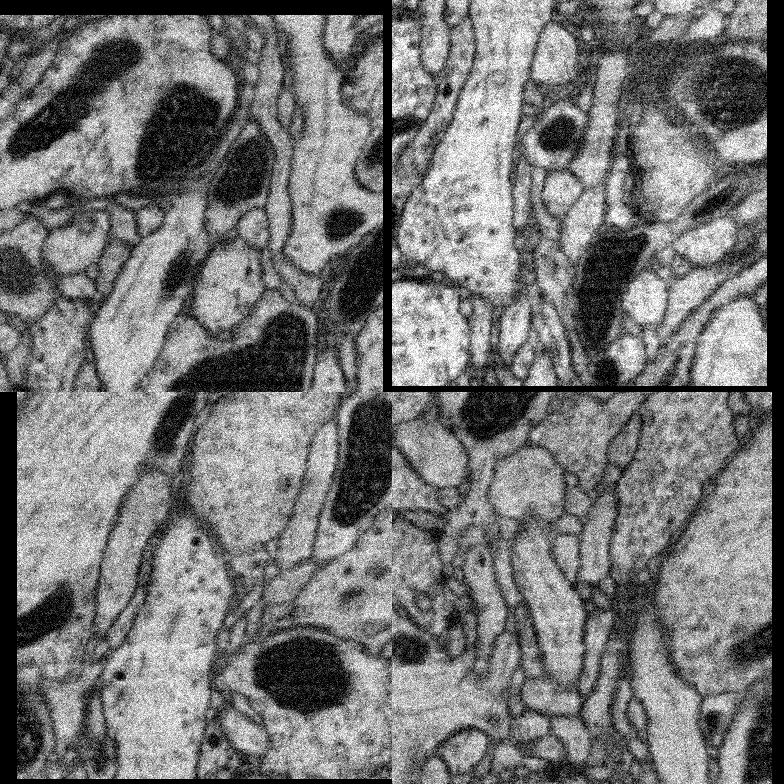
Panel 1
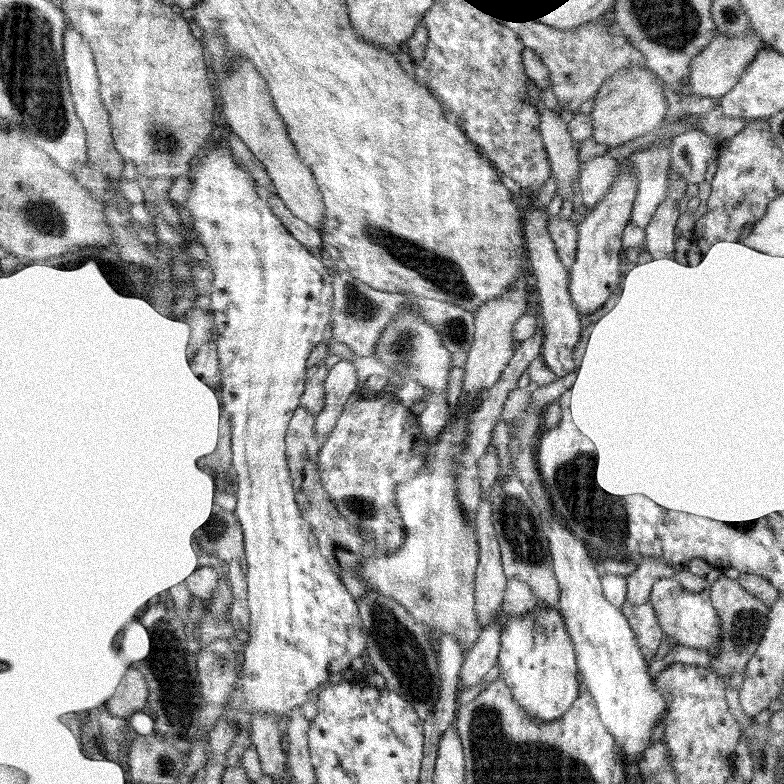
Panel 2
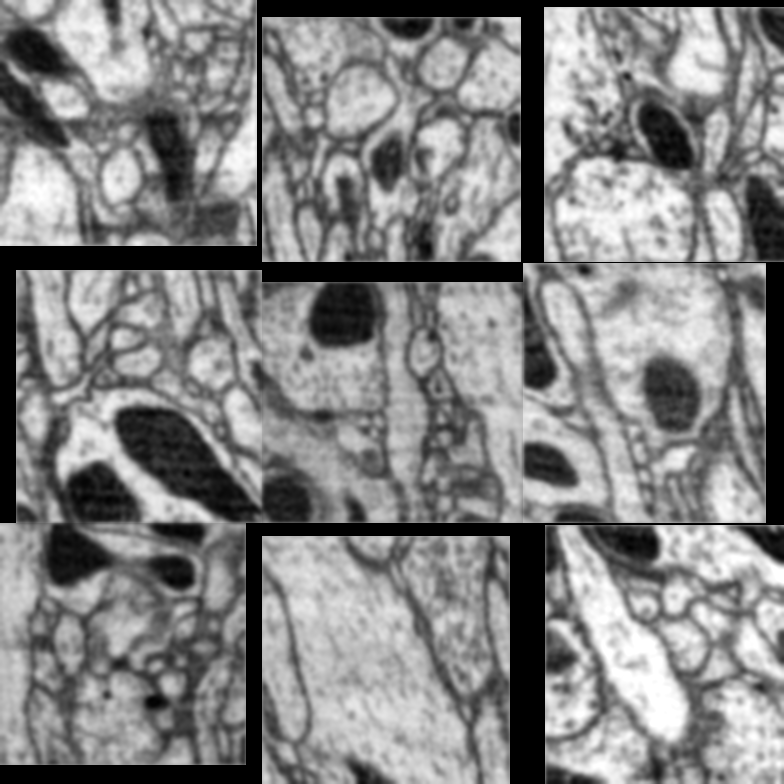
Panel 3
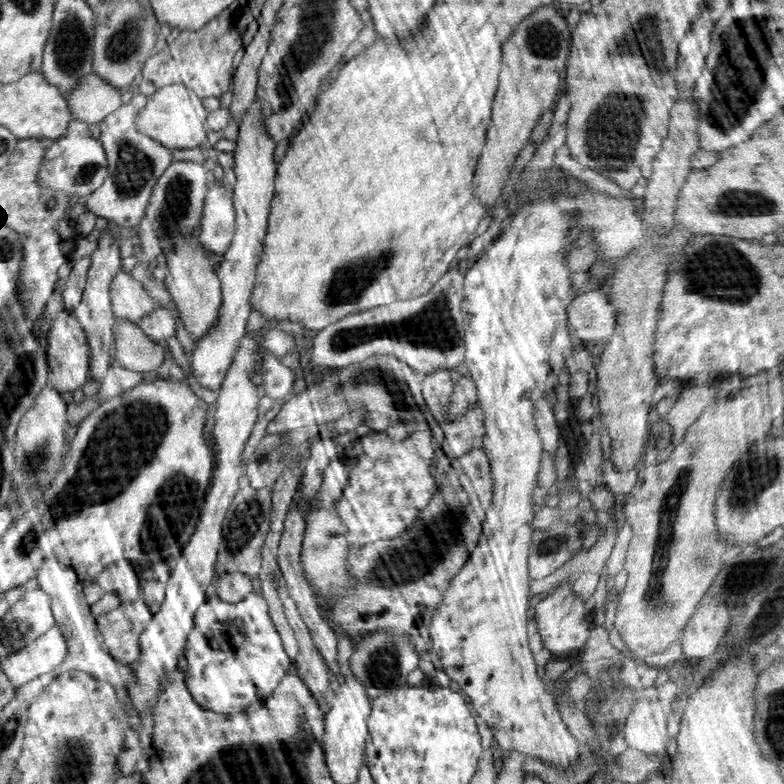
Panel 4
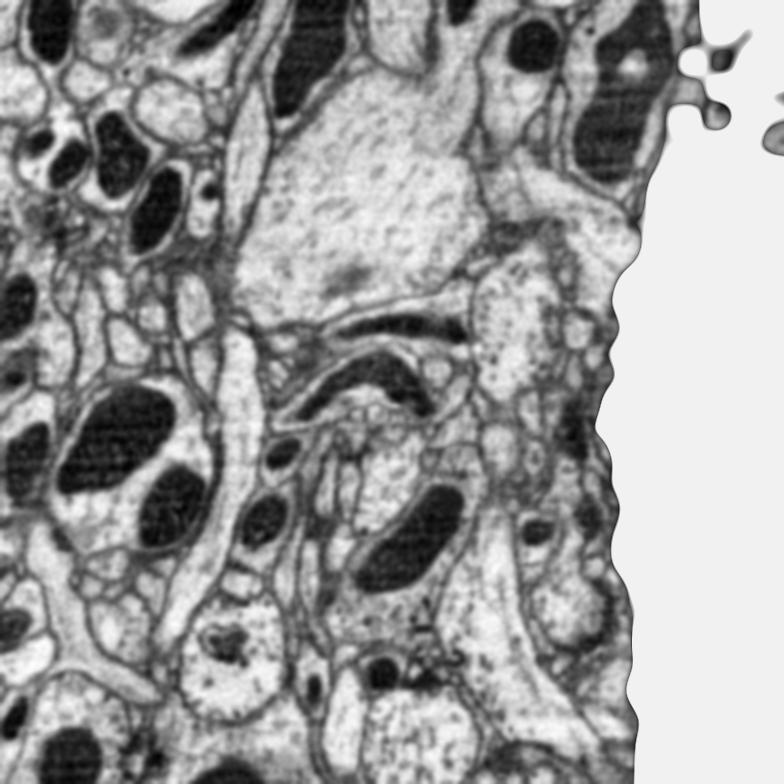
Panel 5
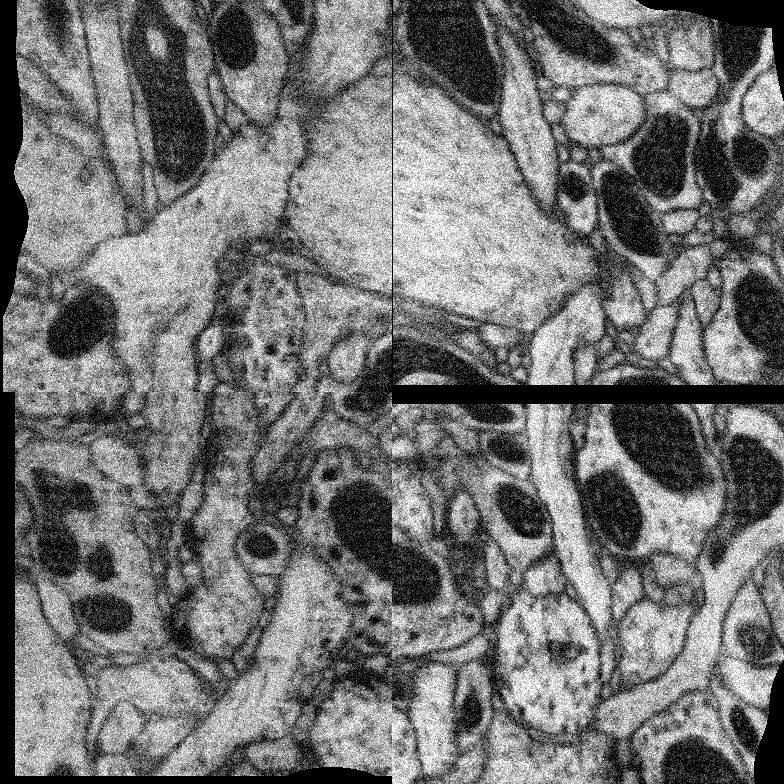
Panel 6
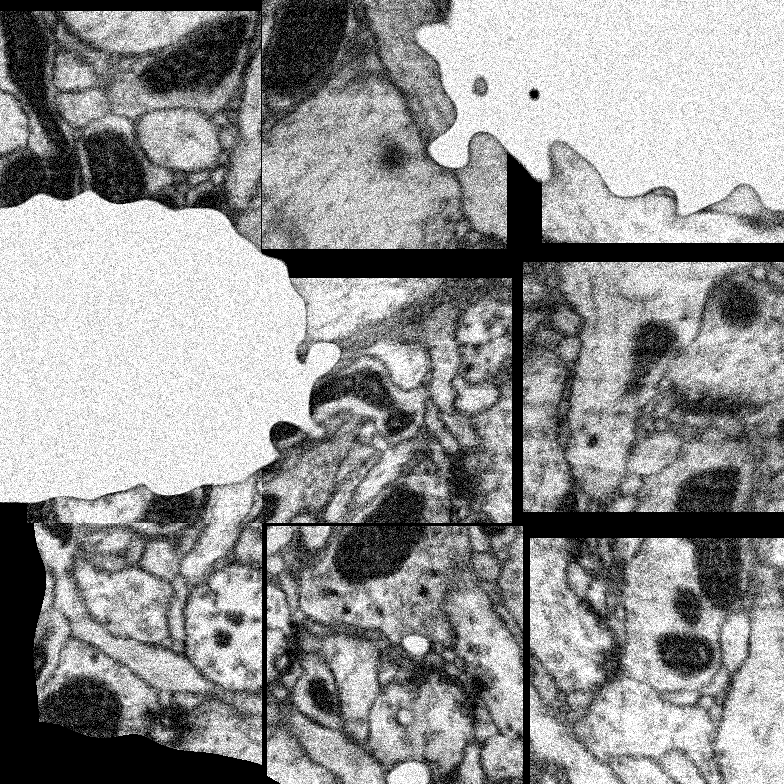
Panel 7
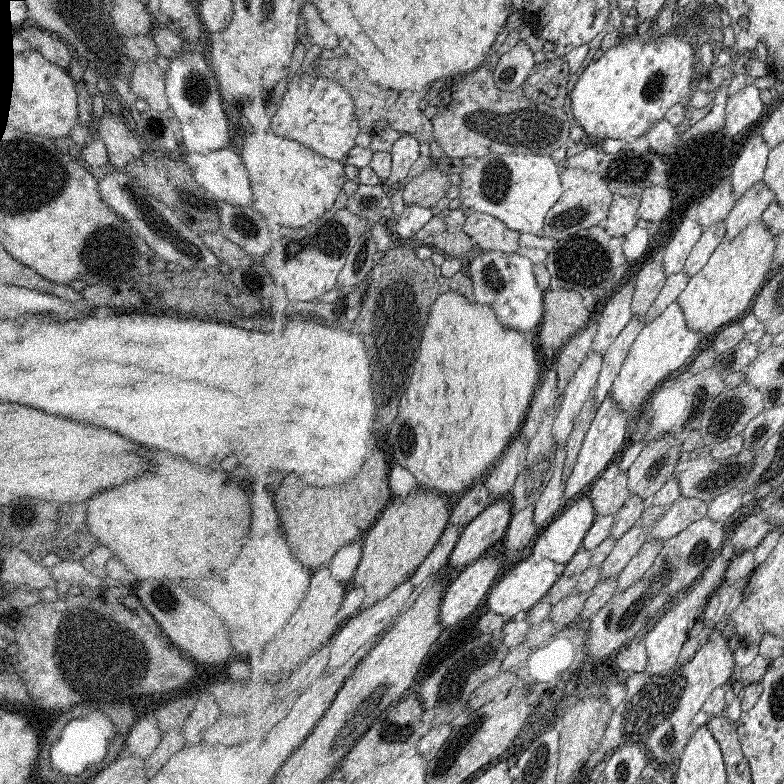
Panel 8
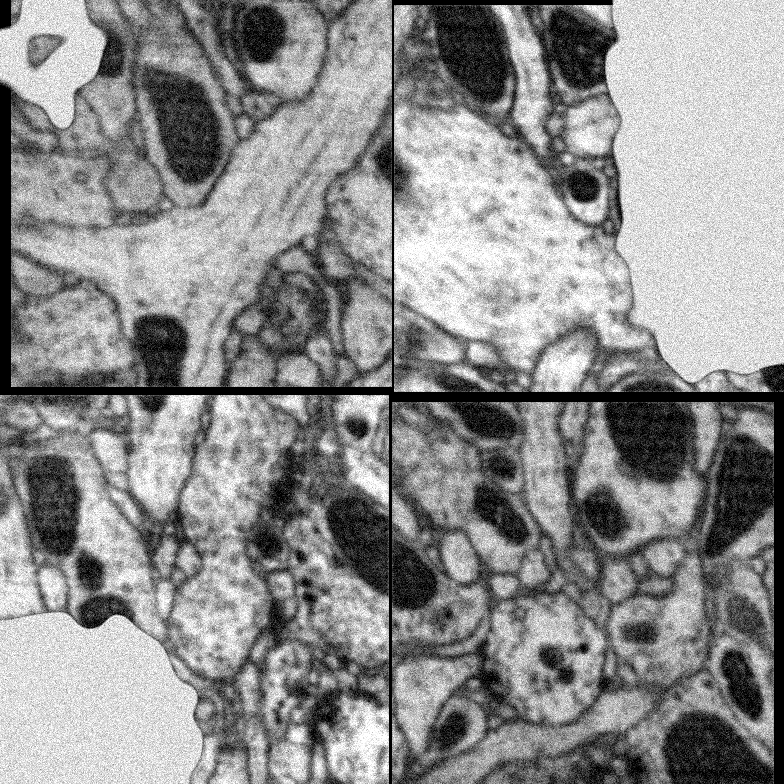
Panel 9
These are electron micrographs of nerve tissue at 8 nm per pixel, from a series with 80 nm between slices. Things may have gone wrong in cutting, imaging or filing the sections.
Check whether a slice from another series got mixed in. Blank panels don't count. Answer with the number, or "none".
8

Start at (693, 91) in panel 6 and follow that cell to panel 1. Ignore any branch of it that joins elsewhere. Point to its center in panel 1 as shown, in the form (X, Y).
(432, 451)

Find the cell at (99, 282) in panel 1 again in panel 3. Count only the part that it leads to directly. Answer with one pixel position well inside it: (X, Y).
(691, 646)

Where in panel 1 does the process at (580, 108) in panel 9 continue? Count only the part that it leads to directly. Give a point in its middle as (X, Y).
(527, 483)

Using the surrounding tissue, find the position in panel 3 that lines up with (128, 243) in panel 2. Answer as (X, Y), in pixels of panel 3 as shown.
(627, 504)

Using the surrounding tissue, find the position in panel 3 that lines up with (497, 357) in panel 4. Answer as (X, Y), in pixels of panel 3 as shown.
(11, 599)

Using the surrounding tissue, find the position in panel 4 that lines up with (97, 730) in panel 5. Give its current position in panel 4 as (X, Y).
(96, 728)

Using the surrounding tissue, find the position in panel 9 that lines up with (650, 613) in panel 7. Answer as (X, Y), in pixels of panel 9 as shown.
(128, 578)

